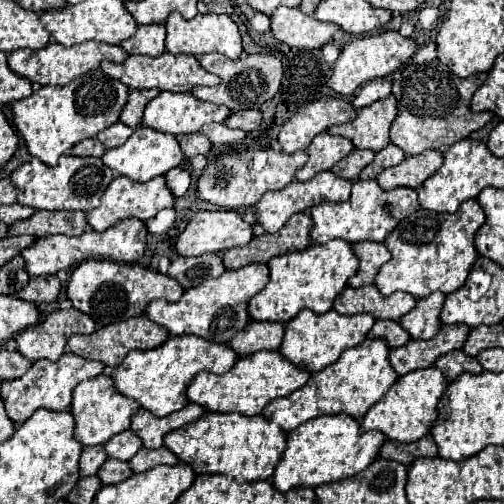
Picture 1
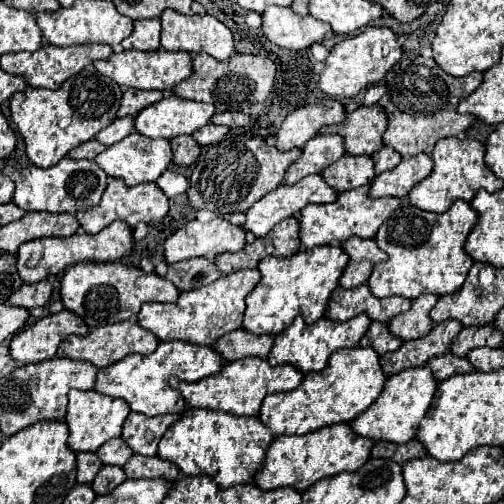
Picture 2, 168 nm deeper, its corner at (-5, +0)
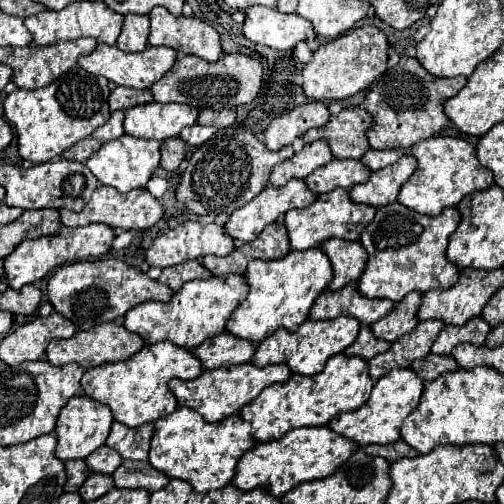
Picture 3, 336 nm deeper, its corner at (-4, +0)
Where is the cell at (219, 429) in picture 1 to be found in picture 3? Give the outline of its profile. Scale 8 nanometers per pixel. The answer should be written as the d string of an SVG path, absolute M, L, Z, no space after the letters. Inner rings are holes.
M178 406L174 414L154 422L148 462L152 468L170 478L186 480L196 492L210 492L230 484L240 456L250 450L252 444L254 440L250 438L250 428L238 414L210 424L204 422L200 414L194 414L194 410Z

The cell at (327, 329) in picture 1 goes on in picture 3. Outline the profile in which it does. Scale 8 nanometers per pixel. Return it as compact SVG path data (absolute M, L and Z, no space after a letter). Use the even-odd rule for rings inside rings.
M338 316L332 320L320 320L320 322L306 320L300 324L300 328L296 332L288 332L286 328L280 328L256 346L250 364L268 366L268 364L284 362L284 364L288 364L292 374L314 376L324 370L324 364L330 356L340 354L344 348L348 348L356 340L358 330L360 330L360 322L350 316Z

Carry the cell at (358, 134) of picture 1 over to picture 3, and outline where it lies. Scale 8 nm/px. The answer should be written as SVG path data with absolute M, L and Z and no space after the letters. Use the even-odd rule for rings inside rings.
M362 106L344 108L340 114L330 116L326 126L312 128L302 134L304 144L326 140L334 158L362 158L370 148L366 130L372 126L370 114Z

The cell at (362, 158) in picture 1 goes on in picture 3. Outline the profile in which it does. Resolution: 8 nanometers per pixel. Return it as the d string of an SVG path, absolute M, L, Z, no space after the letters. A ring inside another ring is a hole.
M332 158L326 166L314 170L304 178L306 186L314 194L324 194L334 188L352 188L354 184L366 182L370 178L370 170L362 166L360 160L336 160Z

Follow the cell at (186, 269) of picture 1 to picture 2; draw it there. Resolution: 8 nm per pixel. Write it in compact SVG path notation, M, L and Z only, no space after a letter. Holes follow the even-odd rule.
M201 256L201 258L189 258L171 264L165 278L183 292L183 290L195 290L199 286L215 282L217 278L221 278L221 272L217 270L213 260Z

